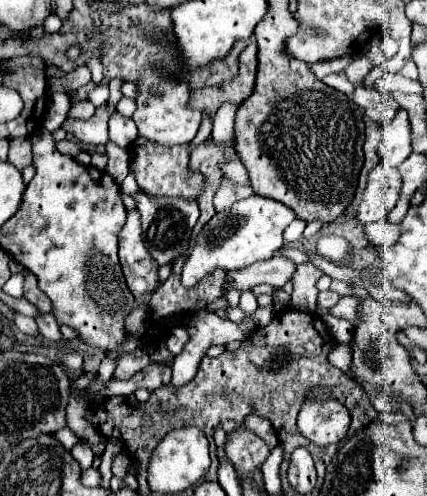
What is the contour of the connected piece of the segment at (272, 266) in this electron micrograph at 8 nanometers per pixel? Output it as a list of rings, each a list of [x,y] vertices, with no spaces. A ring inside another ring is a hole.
[[[274,255],[272,259],[252,263],[250,267],[246,267],[242,271],[230,271],[228,279],[226,279],[226,289],[234,287],[240,291],[246,291],[252,285],[260,285],[260,283],[268,283],[268,285],[280,289],[292,279],[294,273],[296,273],[296,263],[292,259]]]

